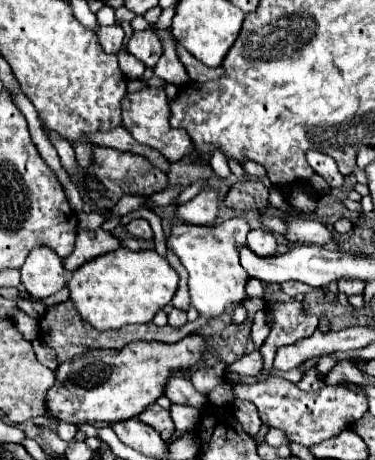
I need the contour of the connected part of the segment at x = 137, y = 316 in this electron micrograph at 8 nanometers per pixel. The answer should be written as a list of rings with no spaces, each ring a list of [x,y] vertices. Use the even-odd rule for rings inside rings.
[[[120,247],[72,271],[68,289],[70,301],[86,323],[98,331],[120,329],[130,323],[148,323],[154,313],[166,307],[176,293],[178,273],[156,251],[130,251]]]

